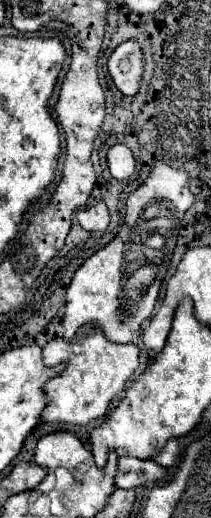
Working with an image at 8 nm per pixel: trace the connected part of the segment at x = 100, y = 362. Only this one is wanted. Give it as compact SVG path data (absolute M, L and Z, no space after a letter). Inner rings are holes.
M85 324L75 334L73 342L65 338L53 338L43 346L43 362L57 366L67 362L65 370L45 384L49 404L45 406L41 420L63 420L75 426L85 426L95 418L101 418L109 410L109 402L125 390L125 382L133 378L139 366L139 348L135 344L115 344L105 338L97 324ZM91 374L91 376L87 376Z

